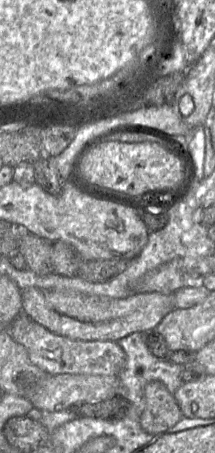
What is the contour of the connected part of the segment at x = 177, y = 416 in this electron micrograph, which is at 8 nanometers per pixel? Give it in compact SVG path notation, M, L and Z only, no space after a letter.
M160 381L149 382L144 390L144 409L140 424L147 433L157 435L166 432L183 417L173 394Z

